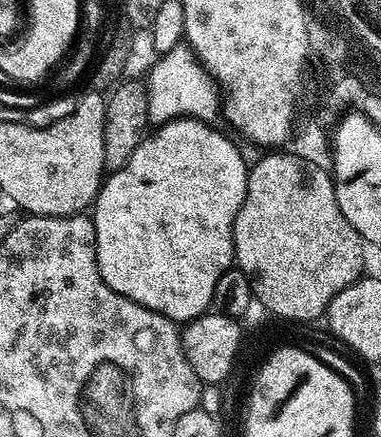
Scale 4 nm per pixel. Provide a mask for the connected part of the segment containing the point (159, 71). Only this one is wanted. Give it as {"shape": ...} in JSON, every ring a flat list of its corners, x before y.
{"shape":[[171,45,159,57,163,58,151,68,150,75,144,78,151,123,161,124,176,118,198,118,201,122,213,123,218,114,218,106,220,110,216,79,189,45,181,45]]}

